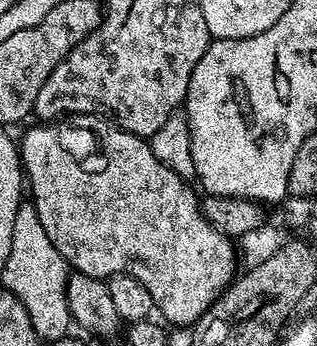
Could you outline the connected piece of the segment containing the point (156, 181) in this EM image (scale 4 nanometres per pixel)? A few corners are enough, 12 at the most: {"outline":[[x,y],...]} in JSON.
{"outline":[[35,123],[30,200],[74,272],[133,275],[168,326],[236,242],[144,138]]}

